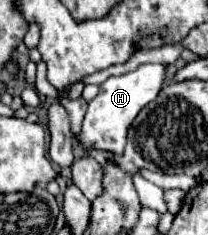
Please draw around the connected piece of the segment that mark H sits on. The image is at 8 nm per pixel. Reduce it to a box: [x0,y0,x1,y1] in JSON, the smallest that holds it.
[81,65,167,155]

